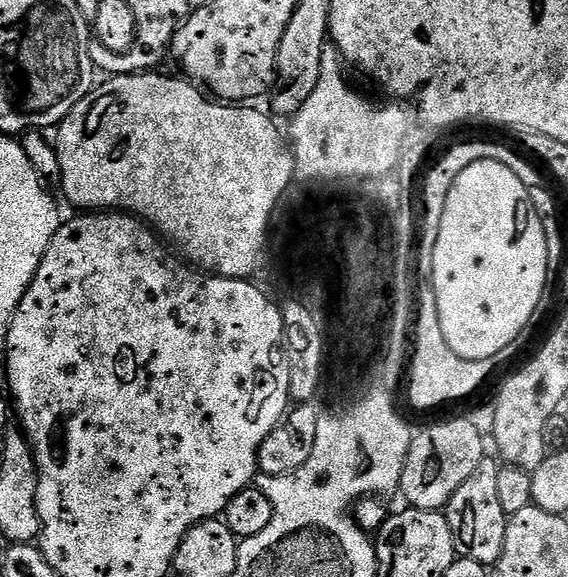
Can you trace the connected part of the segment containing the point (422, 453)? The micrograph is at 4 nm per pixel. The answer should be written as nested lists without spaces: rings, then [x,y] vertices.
[[[444,420],[424,428],[408,445],[408,457],[402,470],[399,491],[404,492],[407,503],[424,512],[447,509],[450,498],[486,458],[484,440],[468,420]]]

